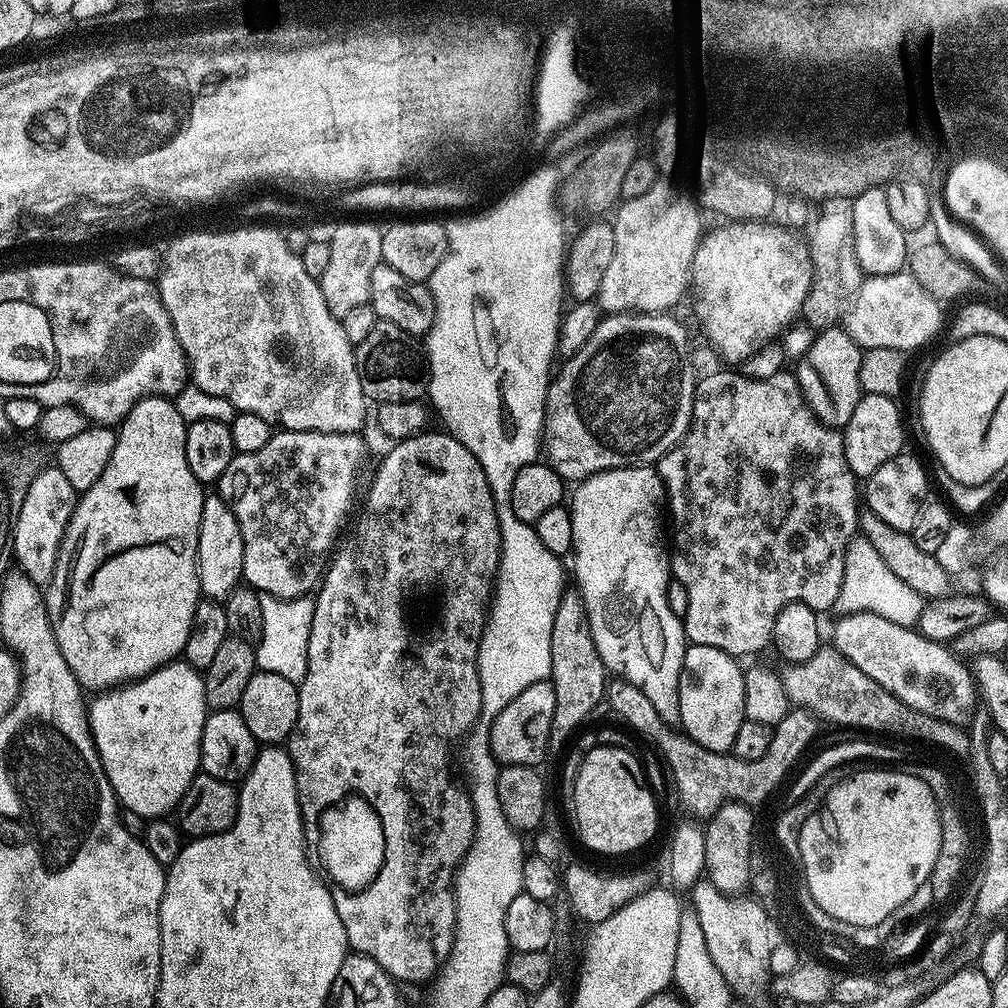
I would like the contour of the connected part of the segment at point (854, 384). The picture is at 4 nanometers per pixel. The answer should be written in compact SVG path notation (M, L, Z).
M833 326L817 331L810 350L795 361L794 375L804 395L804 401L810 410L828 428L843 430L850 422L850 414L854 414L854 406L858 406L861 398L858 382L858 366L862 366L864 352L850 338L843 327Z

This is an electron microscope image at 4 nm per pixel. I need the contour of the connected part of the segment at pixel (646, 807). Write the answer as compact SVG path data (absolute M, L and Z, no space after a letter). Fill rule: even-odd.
M592 746L587 753L583 753L582 759L576 768L576 781L570 793L572 799L572 812L576 815L576 828L580 831L580 840L592 852L601 852L604 856L620 856L623 852L636 852L643 844L648 844L656 836L656 800L652 797L652 788L648 785L648 780L644 777L644 768L640 765L640 760L632 752L627 752L621 746Z

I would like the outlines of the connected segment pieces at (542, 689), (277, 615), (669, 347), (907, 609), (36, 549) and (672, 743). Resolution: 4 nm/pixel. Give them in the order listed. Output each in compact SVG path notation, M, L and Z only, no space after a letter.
M551 679L534 682L534 686L526 686L514 702L510 702L494 718L490 730L490 750L494 754L497 765L513 764L514 766L530 766L536 768L549 755L550 726L554 722L554 686Z
M261 595L260 601L262 634L255 645L257 669L270 674L282 674L282 678L290 678L290 682L299 685L306 674L310 622L314 618L316 601L311 595L299 596L293 600L279 600L273 596Z
M617 312L605 315L585 345L563 361L560 373L558 368L548 385L542 452L564 481L579 482L611 468L655 465L673 446L683 441L692 421L698 379L683 350L676 348L676 344L684 344L687 340L687 330L672 314Z
M854 538L849 542L846 550L846 566L844 567L844 581L836 608L841 613L873 612L882 618L890 618L890 622L898 622L902 626L911 628L919 625L920 615L924 609L925 597L919 596L898 574L890 571L890 566L882 562L882 557L863 538Z
M55 466L41 467L28 489L22 493L24 500L20 504L20 513L15 513L14 527L10 532L10 548L16 551L19 569L27 574L35 584L47 585L52 578L56 565L56 555L64 537L66 526L76 509L78 493L70 481L64 477L62 470Z
M612 678L607 681L606 704L612 707L614 715L621 716L630 727L637 728L642 735L649 736L660 747L660 752L672 771L672 780L676 783L680 804L692 815L689 817L713 816L716 811L708 808L708 802L719 807L730 804L730 798L724 798L730 794L730 754L706 750L706 746L698 746L698 742L684 735L683 731L658 718L658 710L650 706L650 698L646 698L646 694L642 694L642 690L638 690L638 686L634 686L628 680Z

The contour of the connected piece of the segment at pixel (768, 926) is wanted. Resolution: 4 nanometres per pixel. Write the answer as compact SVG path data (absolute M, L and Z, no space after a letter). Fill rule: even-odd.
M701 879L690 890L690 906L702 922L702 934L706 937L706 950L714 958L714 966L722 973L722 978L748 1004L764 1004L768 1000L768 980L770 981L770 954L781 944L780 928L768 917L769 909L763 908L755 899L740 900L739 895L726 896L717 890L708 879Z

